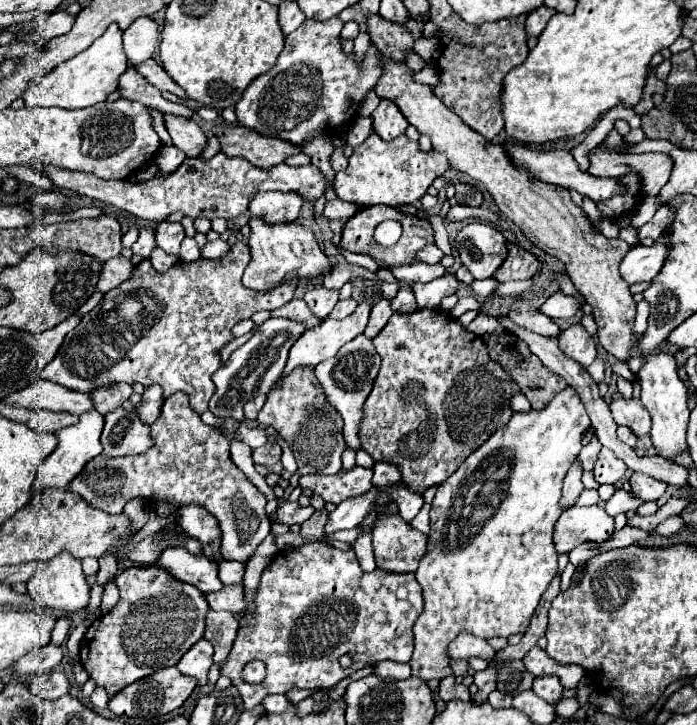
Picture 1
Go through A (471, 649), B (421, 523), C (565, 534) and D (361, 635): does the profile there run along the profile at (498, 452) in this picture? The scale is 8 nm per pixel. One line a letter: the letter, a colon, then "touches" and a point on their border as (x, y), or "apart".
A: touches (458, 635)
B: touches (429, 519)
C: touches (553, 533)
D: touches (418, 615)

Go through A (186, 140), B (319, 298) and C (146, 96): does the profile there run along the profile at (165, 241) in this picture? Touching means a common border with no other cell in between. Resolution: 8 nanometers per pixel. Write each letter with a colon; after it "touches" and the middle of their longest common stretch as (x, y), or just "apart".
A: apart
B: apart
C: apart

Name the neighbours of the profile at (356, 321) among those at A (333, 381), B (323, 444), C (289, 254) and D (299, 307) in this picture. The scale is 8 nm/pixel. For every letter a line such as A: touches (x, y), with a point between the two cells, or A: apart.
A: touches (339, 350)
B: touches (297, 368)
C: apart
D: touches (315, 326)

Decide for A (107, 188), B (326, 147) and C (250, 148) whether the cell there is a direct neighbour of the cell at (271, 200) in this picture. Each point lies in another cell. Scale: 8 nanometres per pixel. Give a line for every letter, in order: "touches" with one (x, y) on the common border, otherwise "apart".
A: touches (275, 190)
B: apart
C: apart

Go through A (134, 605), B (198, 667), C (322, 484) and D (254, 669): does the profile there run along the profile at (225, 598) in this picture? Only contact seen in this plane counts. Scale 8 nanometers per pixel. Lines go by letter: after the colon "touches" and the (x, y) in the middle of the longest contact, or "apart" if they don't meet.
A: touches (206, 601)
B: apart
C: apart
D: apart

